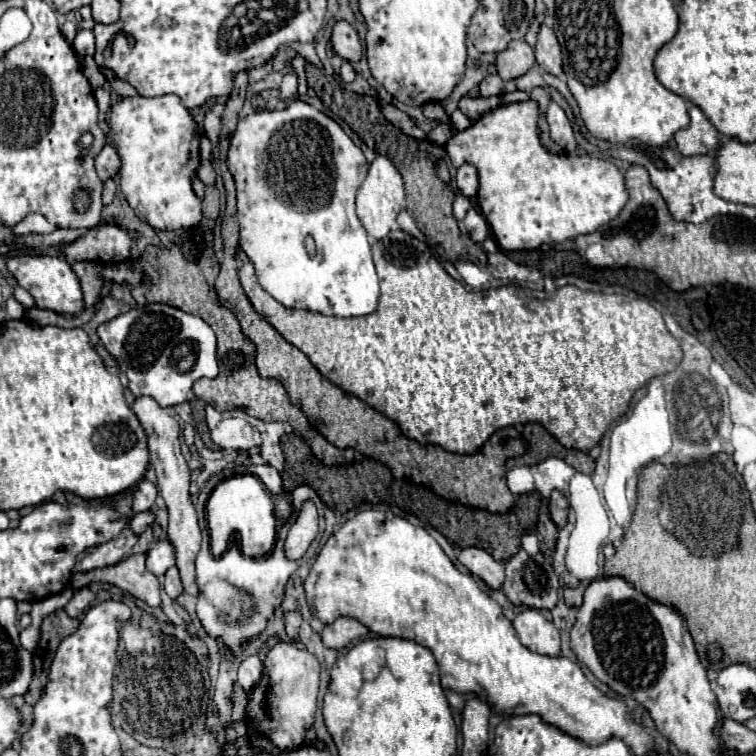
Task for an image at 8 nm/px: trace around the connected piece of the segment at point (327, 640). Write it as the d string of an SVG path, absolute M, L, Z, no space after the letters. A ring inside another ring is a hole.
M339 617L335 623L325 625L325 631L321 637L327 647L343 649L351 641L357 641L357 639L365 637L367 633L369 633L369 629L365 625L361 625L359 621L349 619L349 617Z

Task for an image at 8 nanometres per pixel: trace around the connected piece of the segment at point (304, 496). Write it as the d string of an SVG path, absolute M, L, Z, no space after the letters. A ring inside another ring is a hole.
M301 485L301 487L297 487L295 491L293 491L293 507L295 507L295 513L299 513L301 511L301 507L303 507L303 503L305 501L313 501L315 505L317 505L317 509L319 509L319 515L323 513L323 503L321 503L321 499L319 499L319 495L311 489L311 487L307 487L307 485Z

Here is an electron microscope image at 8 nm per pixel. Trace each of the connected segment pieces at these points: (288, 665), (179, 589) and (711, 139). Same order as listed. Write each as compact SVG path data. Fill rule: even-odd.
M277 641L263 657L263 673L259 683L249 691L249 703L245 707L245 723L249 731L265 735L279 749L297 749L315 721L317 689L319 661L315 655L295 647L295 643Z
M171 567L167 573L165 573L165 593L171 597L171 599L175 599L175 597L179 597L181 593L183 593L183 585L181 585L181 577L179 577L179 571L177 571L177 567Z
M689 107L689 127L679 129L675 133L675 143L681 155L705 155L719 147L719 133L711 125L711 121L703 115L699 107Z

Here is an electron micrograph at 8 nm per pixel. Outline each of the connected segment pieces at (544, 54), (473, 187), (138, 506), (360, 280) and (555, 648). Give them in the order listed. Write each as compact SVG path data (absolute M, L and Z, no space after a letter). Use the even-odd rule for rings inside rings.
M541 25L539 35L537 35L537 45L535 45L535 57L539 67L543 67L551 75L563 75L561 69L561 47L559 41L553 33L551 27Z
M469 163L463 164L457 170L456 175L457 189L465 195L465 197L473 197L478 191L479 180L477 170Z
M143 479L137 489L135 489L135 497L133 497L133 511L149 511L149 507L155 503L157 497L157 485L153 485L151 481Z
M299 99L289 101L289 105L281 111L257 111L251 113L247 117L241 117L237 123L237 129L231 137L231 145L229 145L229 155L227 155L227 167L229 173L235 179L235 187L237 187L237 219L241 225L241 249L247 253L247 257L251 259L251 263L255 265L257 271L257 279L259 285L281 305L291 307L291 309L309 309L309 311L317 311L321 315L333 315L333 317L357 317L357 315L369 315L377 309L377 297L379 297L379 281L377 281L377 273L375 273L375 265L371 259L371 245L369 245L369 237L367 231L363 229L357 213L355 213L355 195L357 189L361 187L361 183L367 177L367 169L369 163L363 155L363 151L353 143L353 139L341 129L341 125L337 121L333 121L331 117L327 117L325 113L317 111L313 105L303 103ZM305 237L313 237L315 245L317 245L317 255L313 259L309 259L307 249L305 249Z
M523 609L513 619L515 633L519 641L541 655L559 655L559 631L551 621L547 621L537 609Z

